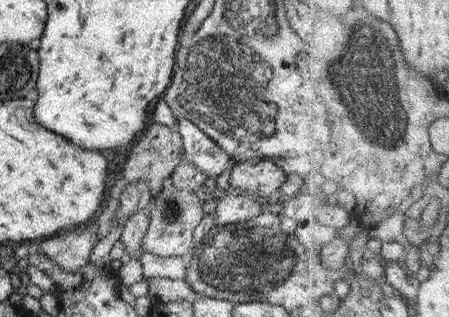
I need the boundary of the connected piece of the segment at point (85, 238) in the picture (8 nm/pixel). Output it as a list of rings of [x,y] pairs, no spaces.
[[[87,222],[41,240],[39,251],[56,261],[60,268],[72,272],[87,263],[91,248],[97,241],[96,223]]]

